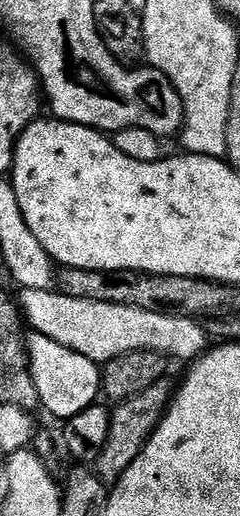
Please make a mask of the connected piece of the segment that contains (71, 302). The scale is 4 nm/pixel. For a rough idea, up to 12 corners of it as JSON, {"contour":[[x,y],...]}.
{"contour":[[25,289],[35,332],[105,365],[133,351],[193,361],[196,319]]}

